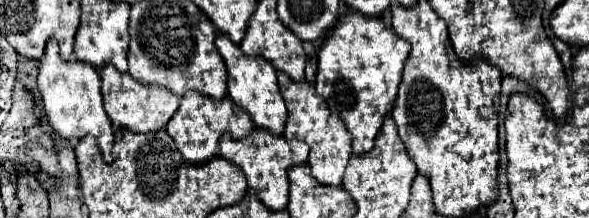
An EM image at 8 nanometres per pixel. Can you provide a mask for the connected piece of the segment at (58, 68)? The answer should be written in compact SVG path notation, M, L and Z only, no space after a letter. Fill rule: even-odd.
M56 39L48 41L38 73L38 87L42 93L48 123L64 139L82 139L84 135L94 135L104 153L104 159L112 161L114 133L112 133L112 121L108 121L108 115L104 111L100 85L102 81L96 67L82 61L64 61L58 51L58 41Z

